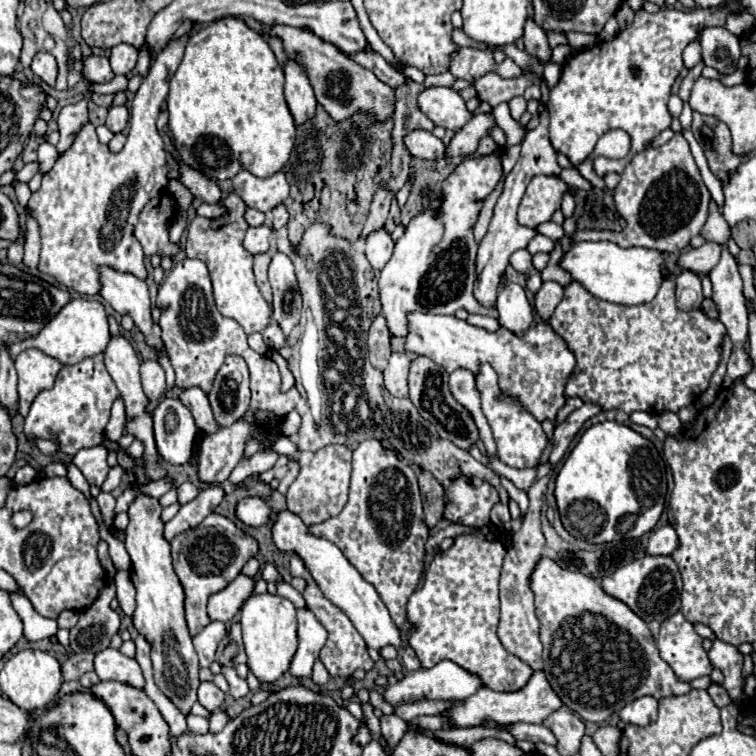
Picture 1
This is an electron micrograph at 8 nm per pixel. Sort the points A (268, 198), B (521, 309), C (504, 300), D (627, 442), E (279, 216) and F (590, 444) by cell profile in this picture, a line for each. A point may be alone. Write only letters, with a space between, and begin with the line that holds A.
A
B C
D F
E

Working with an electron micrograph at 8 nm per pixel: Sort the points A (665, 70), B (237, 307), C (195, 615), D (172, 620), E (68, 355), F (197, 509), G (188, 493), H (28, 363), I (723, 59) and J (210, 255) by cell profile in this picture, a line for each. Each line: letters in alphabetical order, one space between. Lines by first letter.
A
B J
C
D
E
F
G
H
I

